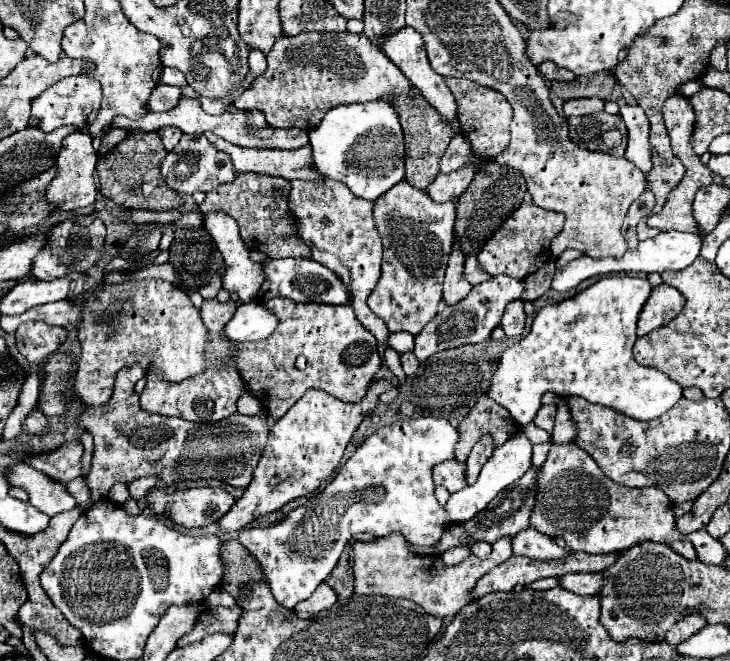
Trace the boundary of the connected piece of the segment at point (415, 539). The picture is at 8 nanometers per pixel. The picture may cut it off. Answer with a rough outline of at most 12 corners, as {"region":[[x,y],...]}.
{"region":[[444,418],[368,436],[272,528],[244,528],[278,604],[326,580],[354,534],[434,546],[532,466],[518,432],[440,506]]}

